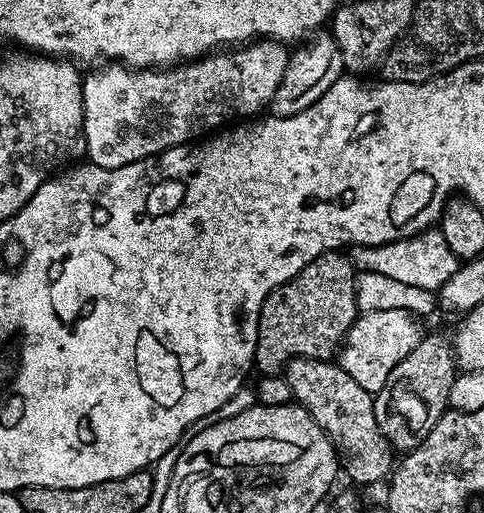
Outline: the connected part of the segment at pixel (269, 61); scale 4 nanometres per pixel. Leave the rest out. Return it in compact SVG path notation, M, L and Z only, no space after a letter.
M259 38L221 54L207 54L173 66L128 68L117 62L106 62L95 67L98 68L95 72L87 71L82 81L82 105L89 163L101 168L128 166L137 160L149 160L169 148L197 141L231 122L257 117L261 113L258 111L265 109L276 94L276 86L280 86L284 70L288 70L290 54L291 49L285 43Z

